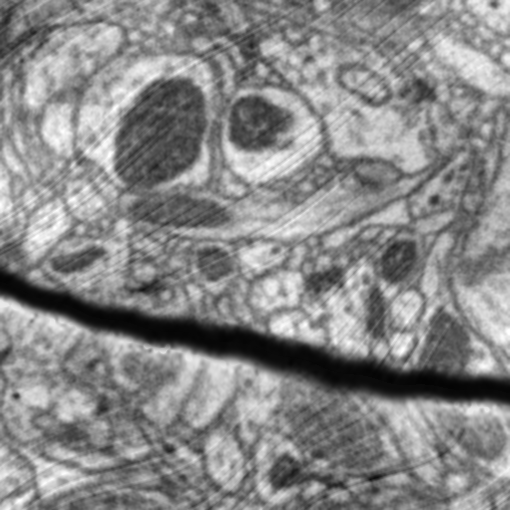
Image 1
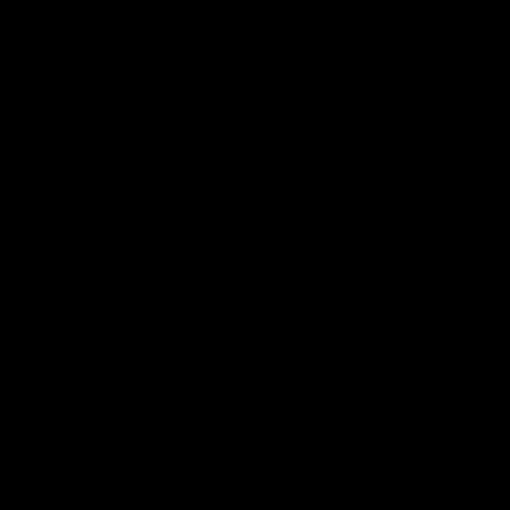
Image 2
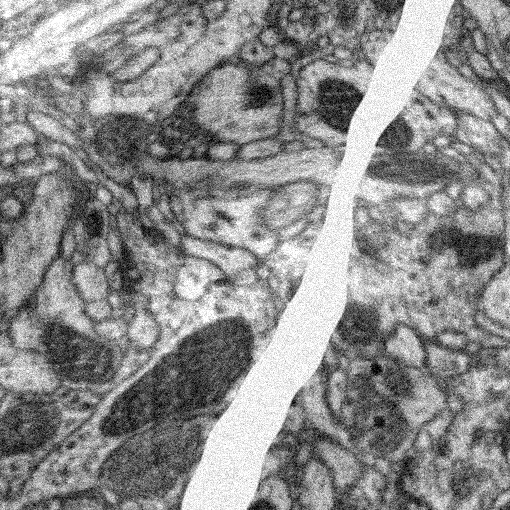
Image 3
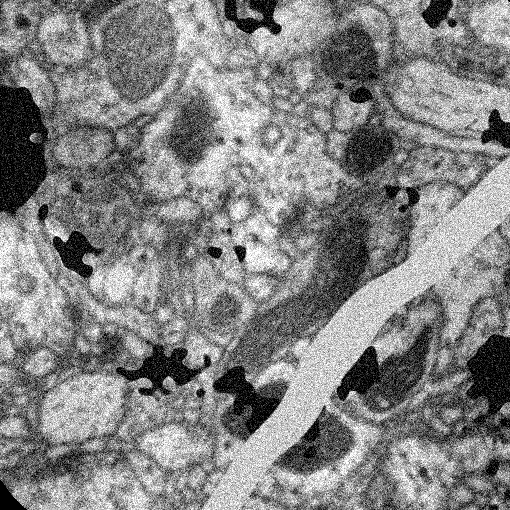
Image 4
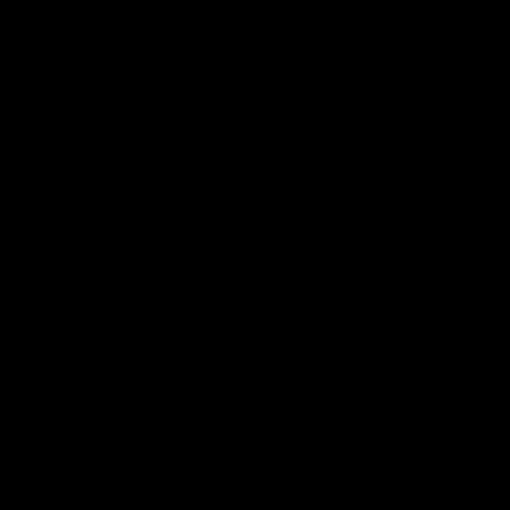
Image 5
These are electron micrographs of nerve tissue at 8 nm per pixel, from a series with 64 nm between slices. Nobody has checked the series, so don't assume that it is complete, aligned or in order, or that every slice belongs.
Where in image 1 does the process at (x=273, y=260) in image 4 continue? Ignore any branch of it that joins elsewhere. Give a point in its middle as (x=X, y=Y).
(x=281, y=288)

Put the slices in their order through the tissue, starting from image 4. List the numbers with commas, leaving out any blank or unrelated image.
4, 1, 3

